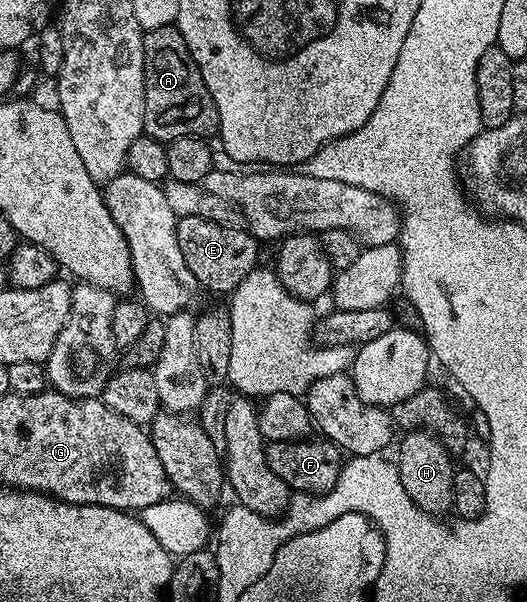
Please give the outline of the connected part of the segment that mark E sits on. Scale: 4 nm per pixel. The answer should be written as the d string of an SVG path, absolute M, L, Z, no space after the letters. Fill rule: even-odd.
M180 216L176 228L181 253L184 254L189 270L196 276L200 289L207 291L208 288L211 292L230 294L260 263L260 241L245 230L230 228L216 220L206 220L200 216Z

